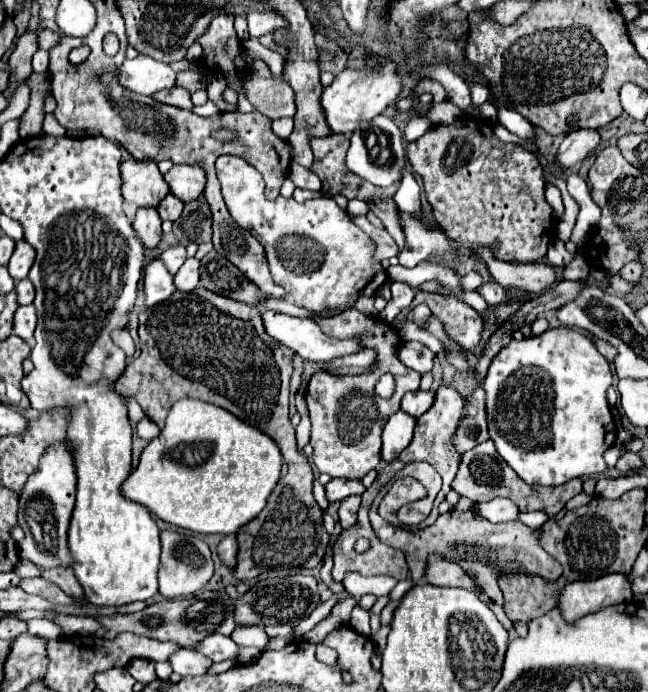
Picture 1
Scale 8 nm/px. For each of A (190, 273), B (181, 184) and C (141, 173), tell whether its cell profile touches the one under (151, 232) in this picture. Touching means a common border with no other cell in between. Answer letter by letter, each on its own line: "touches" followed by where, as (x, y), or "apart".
A: apart
B: apart
C: touches (148, 207)

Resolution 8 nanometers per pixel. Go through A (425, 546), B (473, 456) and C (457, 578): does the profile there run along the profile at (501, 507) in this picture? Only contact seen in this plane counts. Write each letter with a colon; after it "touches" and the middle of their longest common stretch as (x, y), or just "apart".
A: touches (492, 521)
B: touches (501, 497)
C: apart

